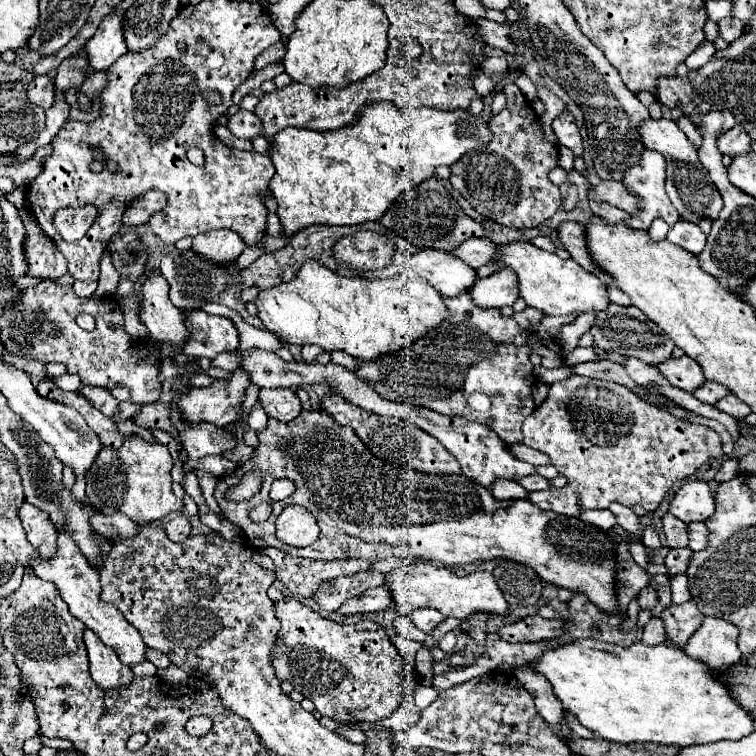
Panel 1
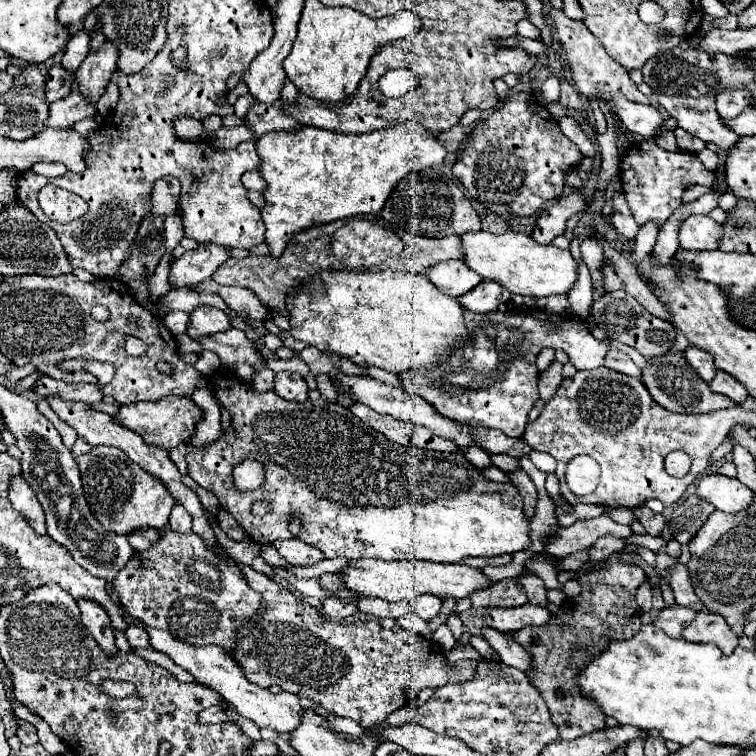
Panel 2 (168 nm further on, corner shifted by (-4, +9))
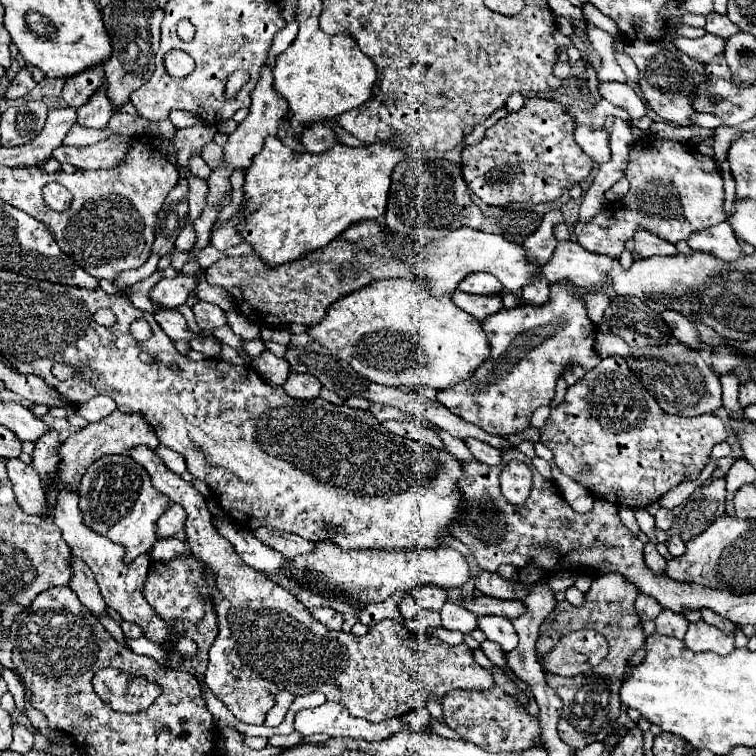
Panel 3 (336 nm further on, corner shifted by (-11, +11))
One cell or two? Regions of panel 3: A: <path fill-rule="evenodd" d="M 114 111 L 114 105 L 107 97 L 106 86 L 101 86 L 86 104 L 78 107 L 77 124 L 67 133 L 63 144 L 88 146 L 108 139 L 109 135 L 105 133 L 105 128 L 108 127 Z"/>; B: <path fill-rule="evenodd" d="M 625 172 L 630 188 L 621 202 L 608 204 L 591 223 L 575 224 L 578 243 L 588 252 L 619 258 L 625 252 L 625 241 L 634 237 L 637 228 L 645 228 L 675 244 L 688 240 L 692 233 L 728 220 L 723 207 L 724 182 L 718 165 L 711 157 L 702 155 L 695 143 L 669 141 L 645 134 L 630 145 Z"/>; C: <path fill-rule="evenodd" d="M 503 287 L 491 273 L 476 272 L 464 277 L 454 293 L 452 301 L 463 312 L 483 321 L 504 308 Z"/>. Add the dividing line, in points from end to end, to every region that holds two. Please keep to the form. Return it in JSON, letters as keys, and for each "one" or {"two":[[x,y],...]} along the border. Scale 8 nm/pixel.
{"A":{"two":[[77,124],[90,128],[104,129]]},"B":"one","C":{"two":[[456,290],[476,295],[502,293]]}}

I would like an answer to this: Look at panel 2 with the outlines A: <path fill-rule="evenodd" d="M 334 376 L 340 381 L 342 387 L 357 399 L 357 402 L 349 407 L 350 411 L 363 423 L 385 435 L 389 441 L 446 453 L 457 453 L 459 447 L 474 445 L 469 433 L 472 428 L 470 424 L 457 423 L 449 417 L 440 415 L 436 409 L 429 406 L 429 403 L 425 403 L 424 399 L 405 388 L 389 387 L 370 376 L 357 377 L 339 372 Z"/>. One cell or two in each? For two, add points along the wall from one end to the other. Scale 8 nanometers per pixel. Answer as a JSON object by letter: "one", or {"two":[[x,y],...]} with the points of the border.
{"A":{"two":[[356,402],[394,418],[427,426],[435,434],[449,438],[459,446]]}}

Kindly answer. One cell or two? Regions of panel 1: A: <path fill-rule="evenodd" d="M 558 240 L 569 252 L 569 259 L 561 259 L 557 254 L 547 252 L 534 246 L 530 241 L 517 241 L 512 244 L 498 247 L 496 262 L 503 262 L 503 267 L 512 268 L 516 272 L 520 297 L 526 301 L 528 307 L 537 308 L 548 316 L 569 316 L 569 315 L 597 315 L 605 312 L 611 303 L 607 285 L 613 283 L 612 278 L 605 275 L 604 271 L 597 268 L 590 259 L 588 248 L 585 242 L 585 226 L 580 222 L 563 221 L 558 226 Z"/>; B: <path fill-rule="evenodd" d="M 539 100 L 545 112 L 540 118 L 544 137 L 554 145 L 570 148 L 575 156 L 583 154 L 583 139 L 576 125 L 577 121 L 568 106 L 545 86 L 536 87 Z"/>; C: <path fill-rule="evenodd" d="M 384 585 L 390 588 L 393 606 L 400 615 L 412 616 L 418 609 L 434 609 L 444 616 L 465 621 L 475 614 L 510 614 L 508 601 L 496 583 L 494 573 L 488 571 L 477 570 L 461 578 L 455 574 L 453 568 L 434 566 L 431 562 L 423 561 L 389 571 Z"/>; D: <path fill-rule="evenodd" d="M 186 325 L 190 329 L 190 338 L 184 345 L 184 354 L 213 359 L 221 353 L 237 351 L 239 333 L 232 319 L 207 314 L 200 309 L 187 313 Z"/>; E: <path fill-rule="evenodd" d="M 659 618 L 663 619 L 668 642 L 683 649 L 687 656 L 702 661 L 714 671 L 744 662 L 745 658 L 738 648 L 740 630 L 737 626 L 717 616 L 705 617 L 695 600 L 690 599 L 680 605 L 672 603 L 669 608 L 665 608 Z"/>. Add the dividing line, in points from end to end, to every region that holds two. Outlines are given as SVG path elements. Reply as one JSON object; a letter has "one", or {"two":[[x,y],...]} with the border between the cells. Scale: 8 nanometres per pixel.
{"A":{"two":[[569,257],[571,256],[582,266],[592,270],[607,284]]},"B":{"two":[[567,111],[560,113],[550,124],[551,130],[559,144]]},"C":"one","D":"one","E":{"two":[[705,617],[685,642],[683,648]]}}

